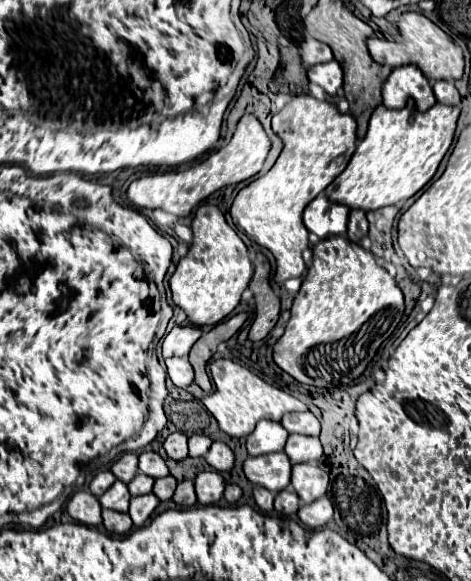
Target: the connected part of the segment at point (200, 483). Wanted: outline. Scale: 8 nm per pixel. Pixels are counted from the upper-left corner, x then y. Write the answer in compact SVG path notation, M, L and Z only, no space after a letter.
M203 471L195 477L195 493L197 493L197 501L201 505L213 505L223 497L223 477L215 471Z

